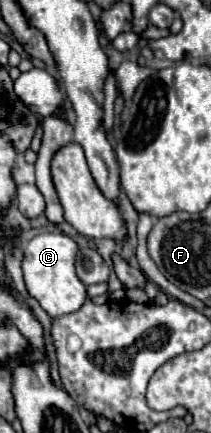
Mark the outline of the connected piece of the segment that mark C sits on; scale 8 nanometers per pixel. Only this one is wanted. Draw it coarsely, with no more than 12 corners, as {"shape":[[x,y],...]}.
{"shape":[[58,232],[24,248],[26,288],[52,318],[76,312],[86,286],[78,244]]}

